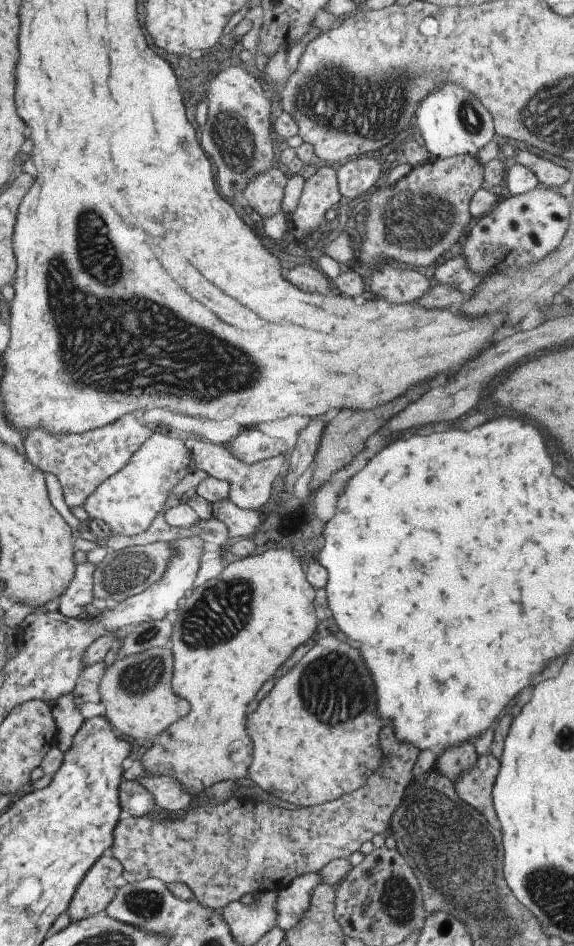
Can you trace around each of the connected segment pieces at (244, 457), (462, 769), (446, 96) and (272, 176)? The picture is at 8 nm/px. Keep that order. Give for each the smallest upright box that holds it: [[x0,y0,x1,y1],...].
[[226,428,269,464],[434,742,477,784],[415,84,494,159],[242,166,287,219]]

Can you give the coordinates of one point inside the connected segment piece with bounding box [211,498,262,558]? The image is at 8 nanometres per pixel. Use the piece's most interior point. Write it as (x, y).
(240, 523)

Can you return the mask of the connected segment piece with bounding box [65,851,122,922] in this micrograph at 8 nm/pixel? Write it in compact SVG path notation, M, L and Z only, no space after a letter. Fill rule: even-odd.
M108 851L101 855L79 881L66 914L71 922L96 915L104 911L116 893L115 878L121 874L122 866Z

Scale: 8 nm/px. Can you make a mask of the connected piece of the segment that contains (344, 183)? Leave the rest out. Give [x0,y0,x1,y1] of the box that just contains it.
[335,155,388,198]

